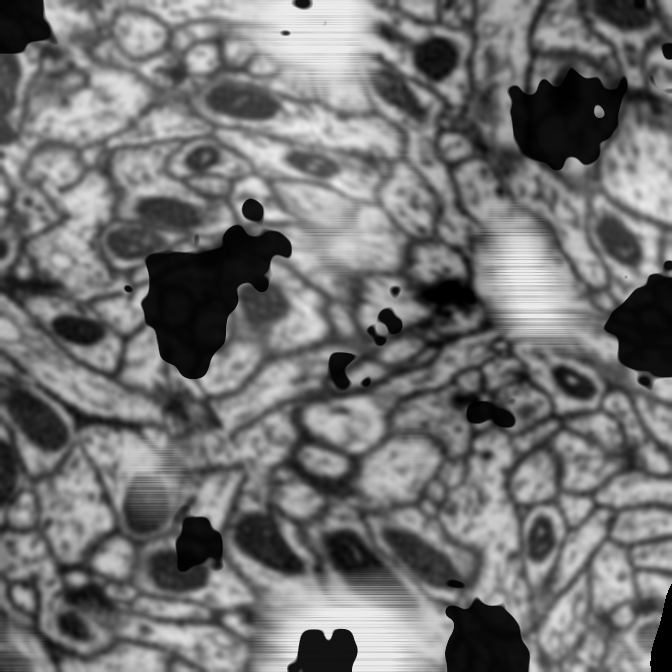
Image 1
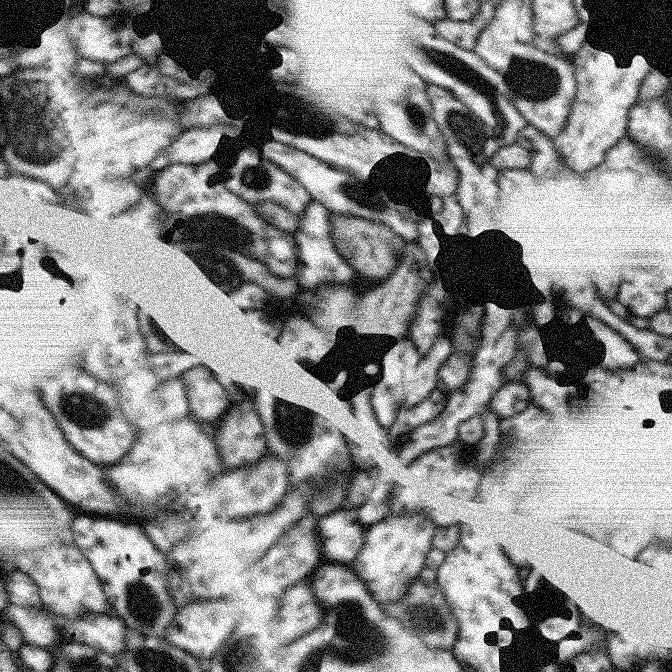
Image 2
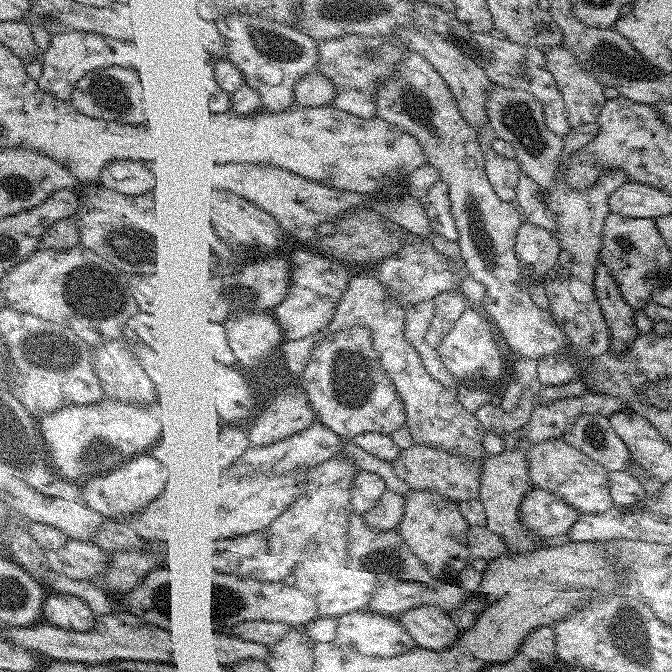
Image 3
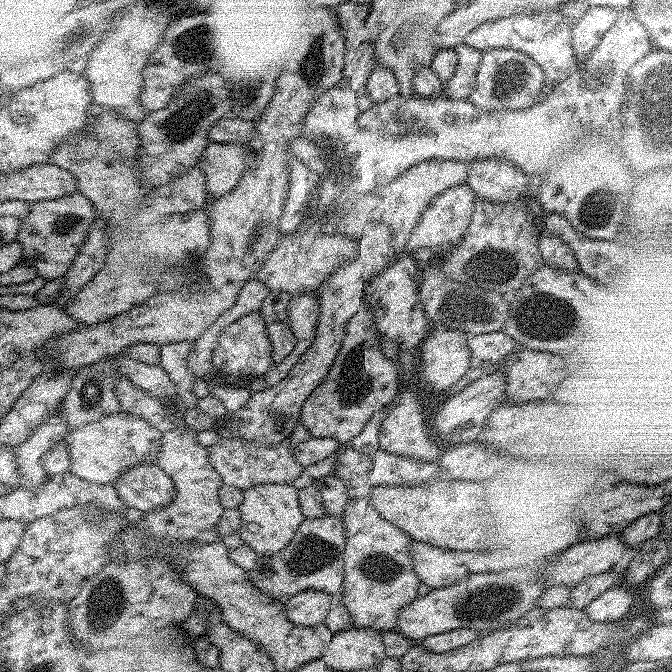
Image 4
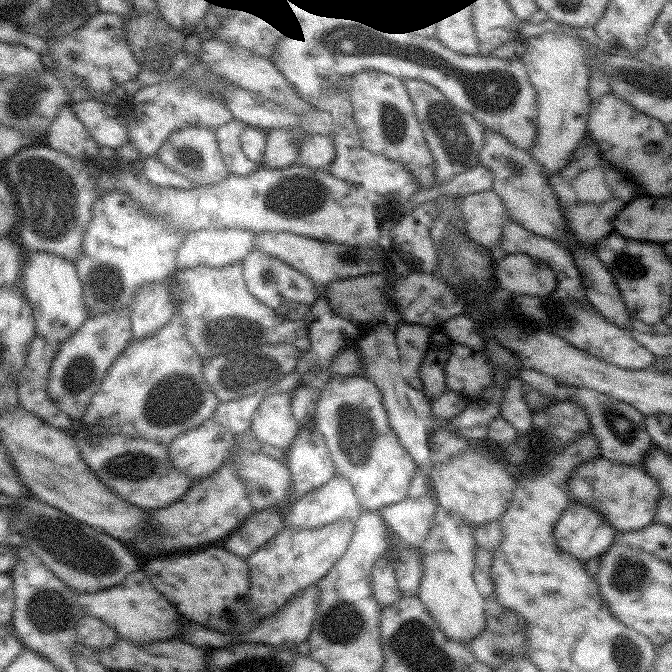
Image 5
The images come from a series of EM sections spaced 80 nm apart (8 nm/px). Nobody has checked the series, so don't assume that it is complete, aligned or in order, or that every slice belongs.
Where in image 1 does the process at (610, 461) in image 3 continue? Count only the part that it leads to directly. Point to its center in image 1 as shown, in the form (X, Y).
(576, 388)

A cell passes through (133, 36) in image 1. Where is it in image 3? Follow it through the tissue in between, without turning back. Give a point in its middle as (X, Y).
(117, 95)

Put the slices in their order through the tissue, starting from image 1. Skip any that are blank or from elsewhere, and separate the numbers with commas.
1, 2, 5, 4, 3

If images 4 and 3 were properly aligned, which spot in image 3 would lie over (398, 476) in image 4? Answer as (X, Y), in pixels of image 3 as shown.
(293, 450)

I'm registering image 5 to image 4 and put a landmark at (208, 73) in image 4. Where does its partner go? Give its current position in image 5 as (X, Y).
(490, 121)

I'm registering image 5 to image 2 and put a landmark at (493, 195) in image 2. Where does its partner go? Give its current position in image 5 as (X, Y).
(463, 224)

